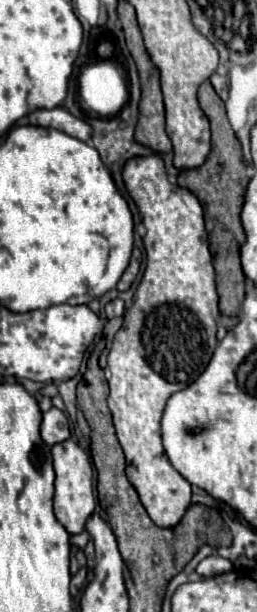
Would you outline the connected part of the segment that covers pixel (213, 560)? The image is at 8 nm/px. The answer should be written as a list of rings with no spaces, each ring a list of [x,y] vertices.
[[[209,556],[201,560],[197,566],[199,576],[215,576],[215,574],[223,574],[229,570],[231,570],[231,562],[223,556]]]

